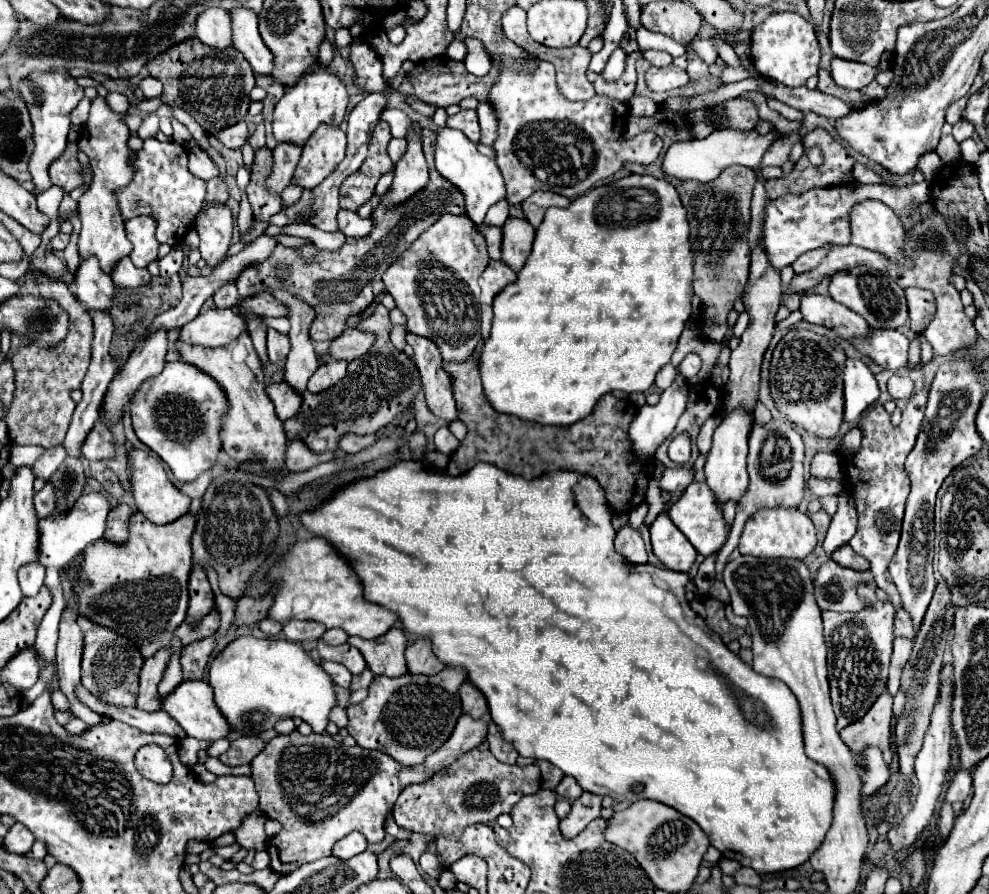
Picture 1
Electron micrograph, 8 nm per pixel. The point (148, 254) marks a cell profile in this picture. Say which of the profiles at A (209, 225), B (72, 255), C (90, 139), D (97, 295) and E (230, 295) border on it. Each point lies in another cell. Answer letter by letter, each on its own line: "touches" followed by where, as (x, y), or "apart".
A: apart
B: apart
C: touches (127, 238)
D: apart
E: apart

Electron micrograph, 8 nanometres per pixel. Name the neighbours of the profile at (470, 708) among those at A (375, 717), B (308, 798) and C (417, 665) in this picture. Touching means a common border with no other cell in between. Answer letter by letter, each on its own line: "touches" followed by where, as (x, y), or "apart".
A: touches (459, 697)
B: touches (474, 718)
C: apart

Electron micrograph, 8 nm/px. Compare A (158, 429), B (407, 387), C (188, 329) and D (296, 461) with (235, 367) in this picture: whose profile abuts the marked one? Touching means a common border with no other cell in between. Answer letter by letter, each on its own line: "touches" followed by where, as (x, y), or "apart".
A: touches (223, 391)
B: touches (284, 432)
C: touches (212, 347)
D: touches (285, 453)

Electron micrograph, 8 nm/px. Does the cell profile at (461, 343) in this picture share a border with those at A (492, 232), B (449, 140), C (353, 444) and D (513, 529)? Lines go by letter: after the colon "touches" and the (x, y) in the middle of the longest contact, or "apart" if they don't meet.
A: touches (485, 240)
B: touches (470, 217)
C: apart
D: apart

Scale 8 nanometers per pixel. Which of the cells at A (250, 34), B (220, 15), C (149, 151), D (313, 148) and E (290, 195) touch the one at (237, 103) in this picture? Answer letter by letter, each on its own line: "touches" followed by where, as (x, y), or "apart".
A: touches (245, 58)
B: touches (211, 45)
C: apart
D: apart
E: apart

